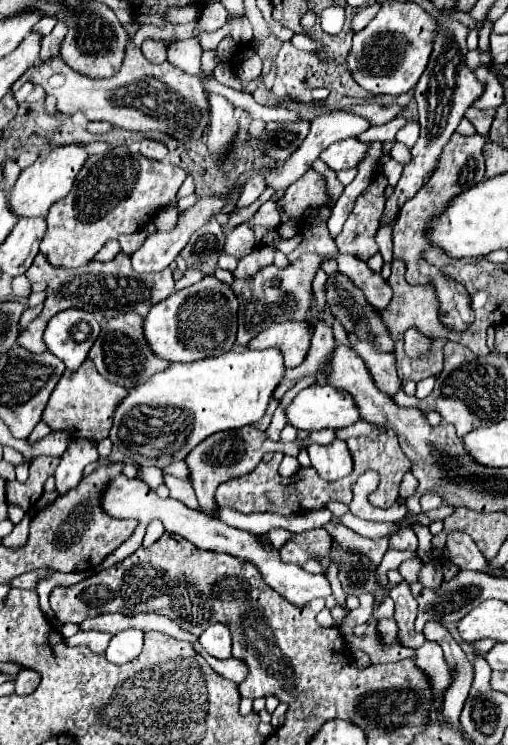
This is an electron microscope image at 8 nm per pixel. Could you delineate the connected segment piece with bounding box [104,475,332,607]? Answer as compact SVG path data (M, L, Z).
M120 475L120 477L112 479L112 485L108 485L108 489L104 493L104 511L108 515L112 515L112 517L118 517L118 519L136 519L136 521L140 521L140 525L150 523L154 519L160 519L164 523L166 531L182 535L184 539L192 541L200 549L212 549L212 551L220 551L220 553L230 553L234 557L240 557L242 561L254 563L256 567L260 567L260 573L262 573L264 581L272 589L276 589L284 599L288 599L294 607L306 607L310 601L314 601L318 597L326 599L326 597L332 595L330 583L328 583L328 579L324 575L312 575L312 573L304 571L300 565L282 563L278 551L270 549L268 545L264 545L258 539L258 535L234 529L234 527L230 527L230 525L226 525L226 523L222 523L218 519L208 517L202 511L186 507L184 503L180 503L180 501L176 501L172 497L162 499L140 479L128 479L126 475Z

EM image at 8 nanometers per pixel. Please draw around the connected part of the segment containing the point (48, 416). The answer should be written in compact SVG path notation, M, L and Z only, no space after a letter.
M86 359L80 365L80 369L64 371L64 375L60 377L56 389L52 391L48 399L48 405L42 413L42 421L54 431L64 429L72 437L86 437L90 441L102 441L104 437L108 437L112 429L112 421L114 421L114 411L126 395L128 391L124 387L104 381L104 377L96 371L92 361Z

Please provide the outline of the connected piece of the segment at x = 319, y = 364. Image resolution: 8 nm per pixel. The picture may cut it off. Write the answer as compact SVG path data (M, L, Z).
M320 321L320 323L316 325L316 329L314 329L312 347L310 347L304 363L298 365L298 367L294 367L294 369L288 369L288 371L286 371L286 377L284 377L282 385L278 385L274 397L276 397L276 399L282 399L288 389L292 389L300 379L304 379L304 377L308 377L308 375L316 377L318 381L324 379L326 369L328 369L328 365L330 365L330 359L332 359L332 353L336 351L336 347L338 347L338 345L336 345L336 339L334 339L334 335L332 335L330 325L326 325L326 321Z

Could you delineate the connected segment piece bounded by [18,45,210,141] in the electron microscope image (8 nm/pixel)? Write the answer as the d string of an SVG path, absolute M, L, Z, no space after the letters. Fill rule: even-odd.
M134 45L126 49L126 59L116 77L106 81L92 81L72 71L60 57L54 57L42 65L30 67L18 81L34 81L44 87L48 95L56 97L60 113L84 111L90 121L108 121L114 127L132 131L166 131L172 137L186 141L188 137L202 137L208 117L208 103L204 97L204 85L198 77L184 73L170 61L152 63Z

